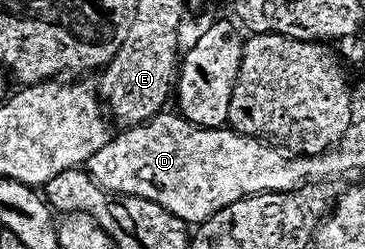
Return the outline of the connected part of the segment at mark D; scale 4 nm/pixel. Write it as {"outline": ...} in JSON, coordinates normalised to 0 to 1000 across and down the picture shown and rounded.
{"outline":[[[436,450],[397,498],[364,498],[329,522],[340,530],[321,526],[290,570],[290,586],[268,602],[268,618],[241,639],[238,687],[252,695],[255,715],[290,767],[433,811],[433,827],[444,827],[518,908],[553,896],[597,843],[630,827],[630,811],[652,811],[652,795],[674,795],[710,771],[792,771],[822,755],[822,723],[833,723],[833,707],[866,707],[866,691],[877,691],[877,659],[866,659],[852,627],[792,618],[742,578],[726,578],[721,562],[666,546],[660,530],[625,506],[545,514],[542,502],[523,498],[507,466],[471,450]]]}

